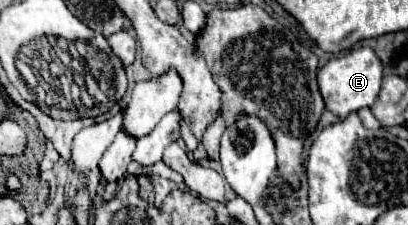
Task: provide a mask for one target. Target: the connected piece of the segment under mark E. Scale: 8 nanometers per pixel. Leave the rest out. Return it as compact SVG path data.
M358 47L346 53L344 57L330 59L318 71L318 85L324 97L326 109L332 111L340 119L348 117L352 111L370 107L380 93L380 83L382 83L382 63L370 47Z

